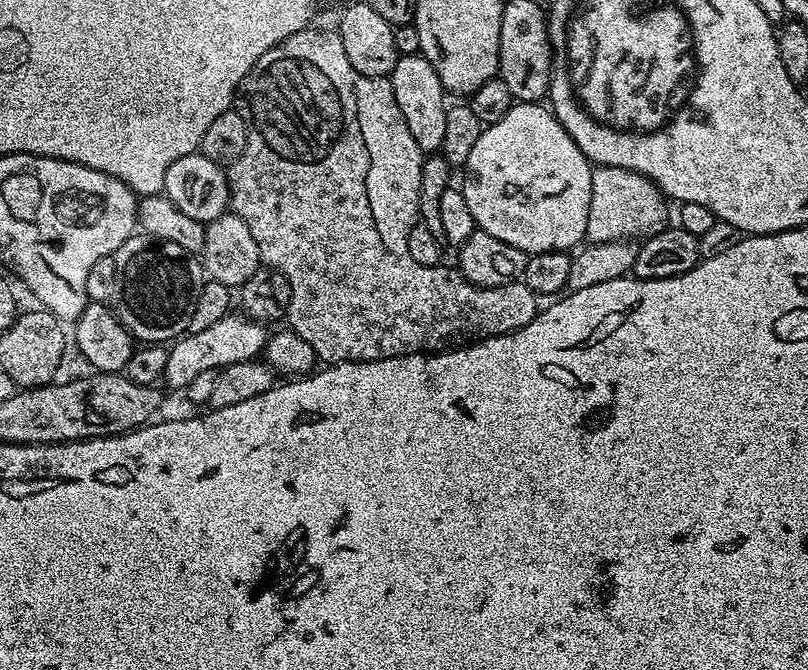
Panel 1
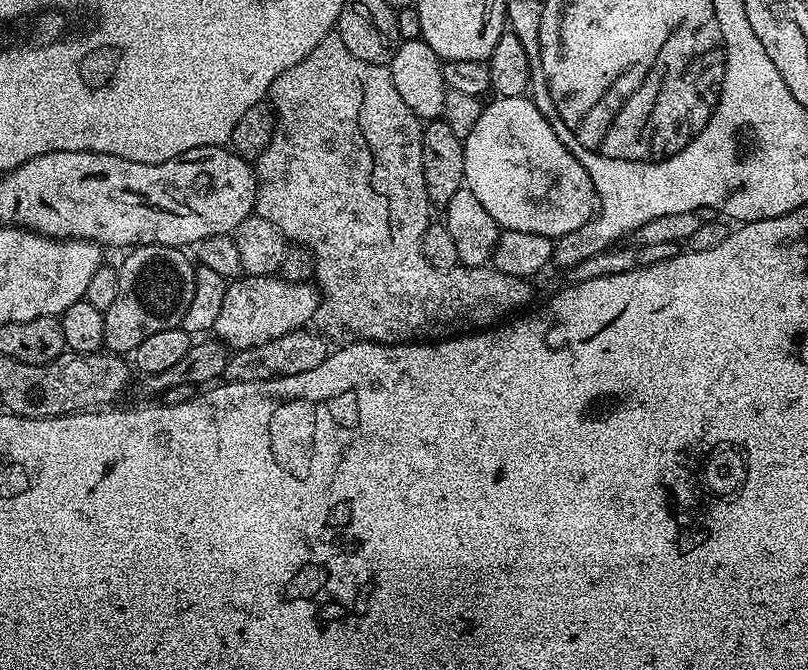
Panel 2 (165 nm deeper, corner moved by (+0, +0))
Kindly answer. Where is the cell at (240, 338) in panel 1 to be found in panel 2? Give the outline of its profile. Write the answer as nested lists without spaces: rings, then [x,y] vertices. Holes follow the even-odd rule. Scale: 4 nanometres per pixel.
[[[244,274],[239,280],[229,283],[226,298],[222,298],[222,310],[218,313],[214,332],[232,350],[262,346],[262,342],[282,338],[282,334],[308,328],[316,319],[319,305],[319,291],[311,283],[295,284],[276,274],[271,276]]]

